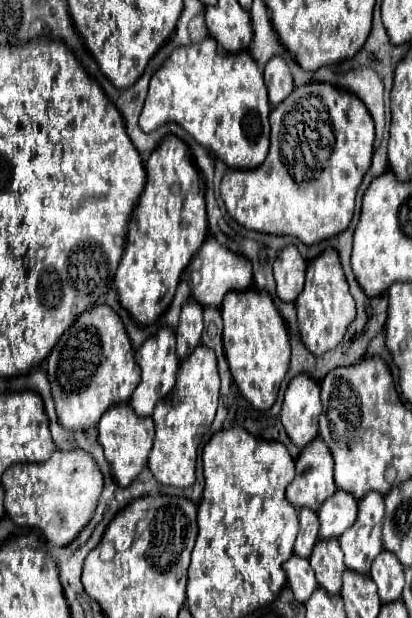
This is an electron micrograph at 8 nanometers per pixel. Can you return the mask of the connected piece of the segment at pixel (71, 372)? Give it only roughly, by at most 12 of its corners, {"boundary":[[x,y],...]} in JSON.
{"boundary":[[92,306],[48,356],[60,426],[88,430],[132,398],[134,348]]}

